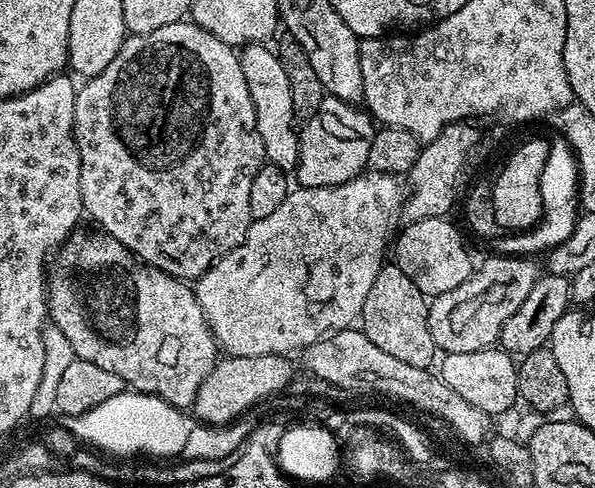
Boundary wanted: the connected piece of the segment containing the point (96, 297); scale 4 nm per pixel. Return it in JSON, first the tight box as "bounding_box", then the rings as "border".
{"bounding_box":[46,233,218,407],"border":[[[80,233],[68,235],[46,270],[51,325],[70,340],[75,357],[122,376],[125,387],[141,394],[155,394],[172,406],[191,407],[202,380],[210,376],[218,361],[216,337],[202,312],[202,304],[198,304],[195,289],[187,281],[147,266],[109,234]]]}

